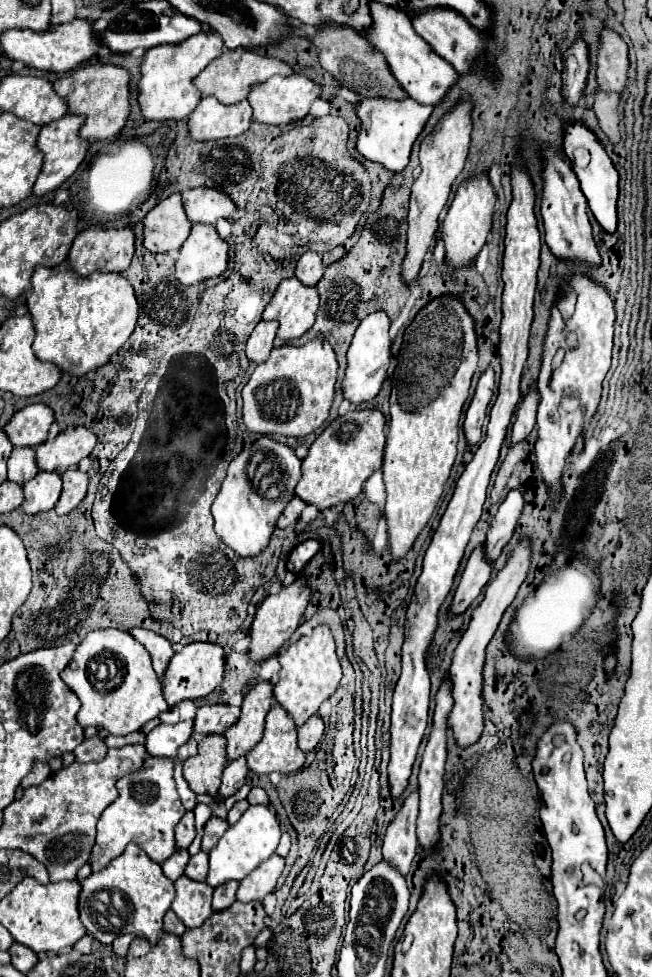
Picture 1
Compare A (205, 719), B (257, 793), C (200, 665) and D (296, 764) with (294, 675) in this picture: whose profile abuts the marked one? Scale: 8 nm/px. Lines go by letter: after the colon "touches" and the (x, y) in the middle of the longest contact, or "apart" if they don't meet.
A: apart
B: apart
C: apart
D: touches (288, 714)

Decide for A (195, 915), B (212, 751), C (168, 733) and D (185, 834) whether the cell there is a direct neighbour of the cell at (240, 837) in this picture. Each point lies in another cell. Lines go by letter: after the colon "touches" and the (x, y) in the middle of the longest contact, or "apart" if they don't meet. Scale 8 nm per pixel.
A: touches (208, 885)
B: apart
C: apart
D: apart

